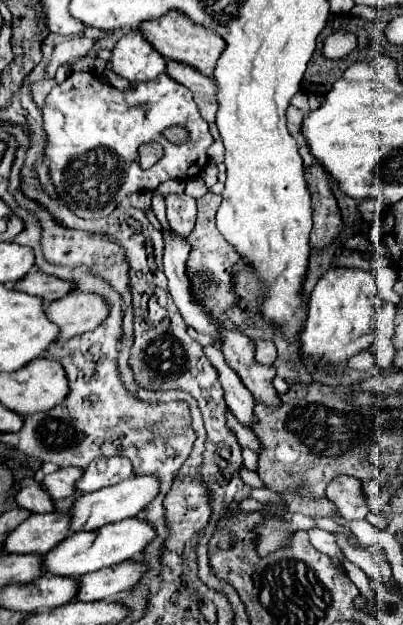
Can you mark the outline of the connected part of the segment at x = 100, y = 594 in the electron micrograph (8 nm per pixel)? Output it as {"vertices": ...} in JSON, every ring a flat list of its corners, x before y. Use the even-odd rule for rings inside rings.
{"vertices":[[126,561,120,565,112,565,108,569,100,569,96,573,86,573,78,579,76,601,108,601,112,599,112,595,128,591,128,587,136,585,144,571,144,565,136,561]]}

